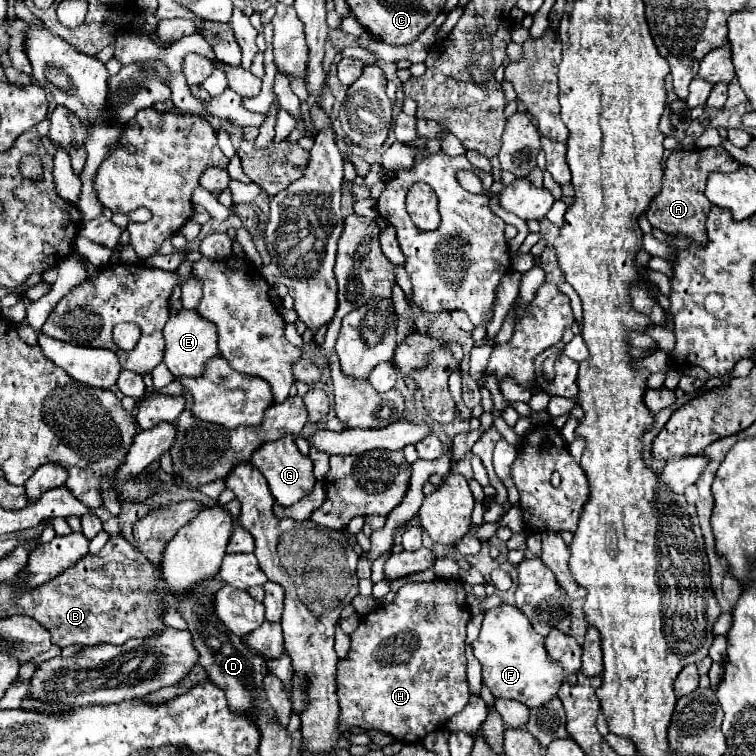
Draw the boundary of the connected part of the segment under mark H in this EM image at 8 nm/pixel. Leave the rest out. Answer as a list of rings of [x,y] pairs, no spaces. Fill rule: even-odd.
[[[434,580],[428,584],[426,582],[412,582],[412,584],[402,586],[390,604],[384,604],[384,606],[376,608],[374,612],[362,616],[360,626],[350,634],[350,650],[348,650],[344,660],[340,658],[338,670],[336,670],[336,684],[338,684],[336,694],[338,694],[338,704],[340,704],[340,718],[338,718],[340,734],[344,734],[350,728],[362,728],[362,730],[386,732],[402,742],[418,742],[426,734],[442,728],[450,716],[458,714],[468,704],[470,690],[468,690],[468,682],[466,682],[464,646],[466,646],[466,622],[470,618],[470,610],[464,608],[464,600],[466,600],[466,592],[464,592],[460,580]]]

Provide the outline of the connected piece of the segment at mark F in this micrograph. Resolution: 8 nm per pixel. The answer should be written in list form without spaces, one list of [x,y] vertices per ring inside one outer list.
[[[500,604],[488,610],[472,648],[482,664],[482,680],[496,698],[518,700],[528,708],[536,708],[550,702],[562,686],[560,666],[550,662],[544,650],[544,636],[536,634],[530,620],[516,606]]]

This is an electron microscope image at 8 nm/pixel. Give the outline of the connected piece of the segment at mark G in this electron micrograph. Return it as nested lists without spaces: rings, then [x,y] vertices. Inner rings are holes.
[[[284,434],[280,440],[274,440],[274,442],[264,442],[264,446],[260,446],[252,454],[250,462],[268,480],[272,496],[282,506],[300,502],[316,484],[316,480],[312,478],[312,460],[298,450],[298,446],[294,444],[294,438],[290,434]]]

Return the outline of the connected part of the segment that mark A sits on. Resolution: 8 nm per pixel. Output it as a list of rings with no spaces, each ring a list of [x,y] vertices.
[[[696,148],[696,150],[676,150],[668,156],[662,176],[662,192],[652,200],[650,210],[646,212],[648,222],[670,236],[686,236],[704,246],[706,238],[706,216],[712,208],[706,198],[706,178],[710,172],[734,172],[742,164],[734,160],[728,150],[718,148]]]

